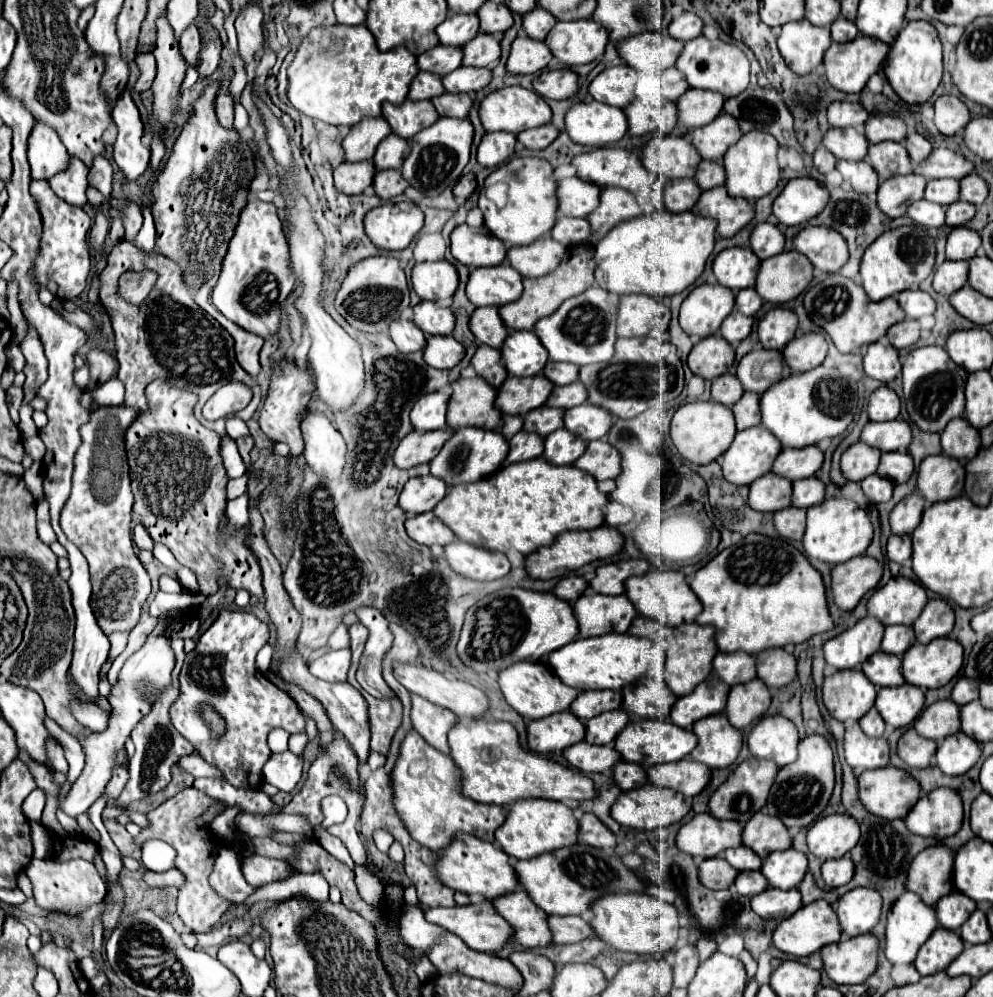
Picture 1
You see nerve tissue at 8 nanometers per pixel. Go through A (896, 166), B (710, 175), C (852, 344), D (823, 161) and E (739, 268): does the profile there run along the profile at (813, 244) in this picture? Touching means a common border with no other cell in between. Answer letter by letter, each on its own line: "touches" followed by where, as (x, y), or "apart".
A: apart
B: apart
C: touches (832, 272)
D: apart
E: apart

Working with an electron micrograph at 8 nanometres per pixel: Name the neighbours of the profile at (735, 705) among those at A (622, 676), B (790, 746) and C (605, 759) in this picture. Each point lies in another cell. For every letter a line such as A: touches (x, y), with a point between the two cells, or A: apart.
A: apart
B: touches (759, 719)
C: apart

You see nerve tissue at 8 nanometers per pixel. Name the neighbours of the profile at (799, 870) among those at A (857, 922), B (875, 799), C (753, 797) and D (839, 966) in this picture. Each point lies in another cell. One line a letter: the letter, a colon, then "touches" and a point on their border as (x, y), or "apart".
A: apart
B: apart
C: apart
D: apart

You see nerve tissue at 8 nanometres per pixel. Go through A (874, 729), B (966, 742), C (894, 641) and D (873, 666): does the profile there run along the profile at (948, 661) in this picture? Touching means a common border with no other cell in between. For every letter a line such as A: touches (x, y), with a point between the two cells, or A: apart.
A: apart
B: apart
C: touches (907, 648)
D: touches (901, 671)

